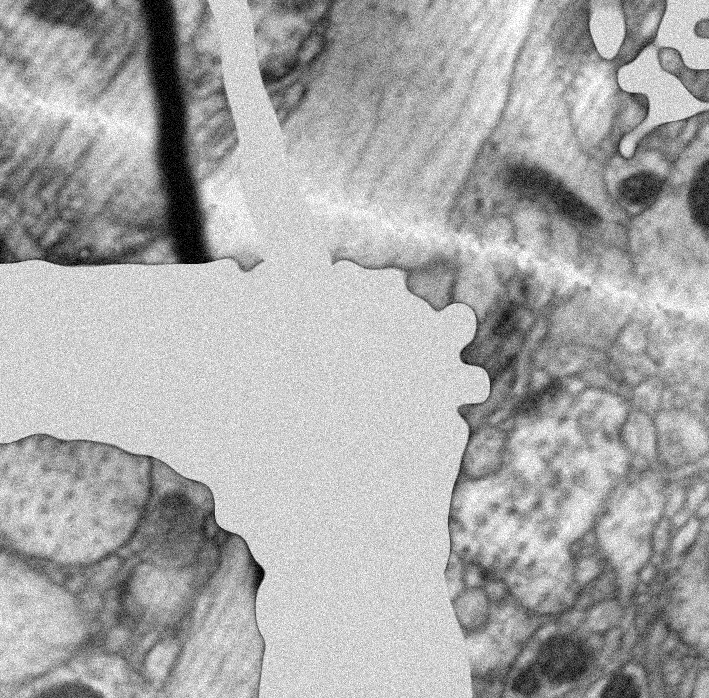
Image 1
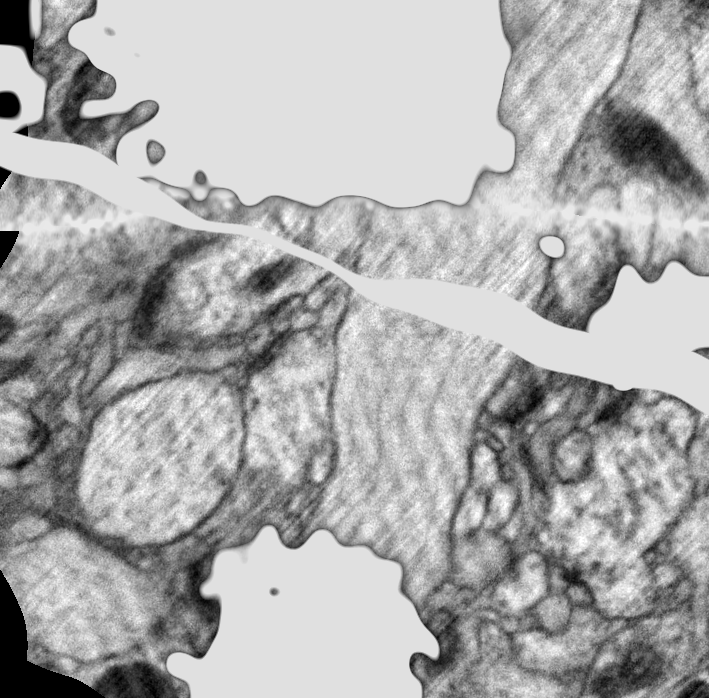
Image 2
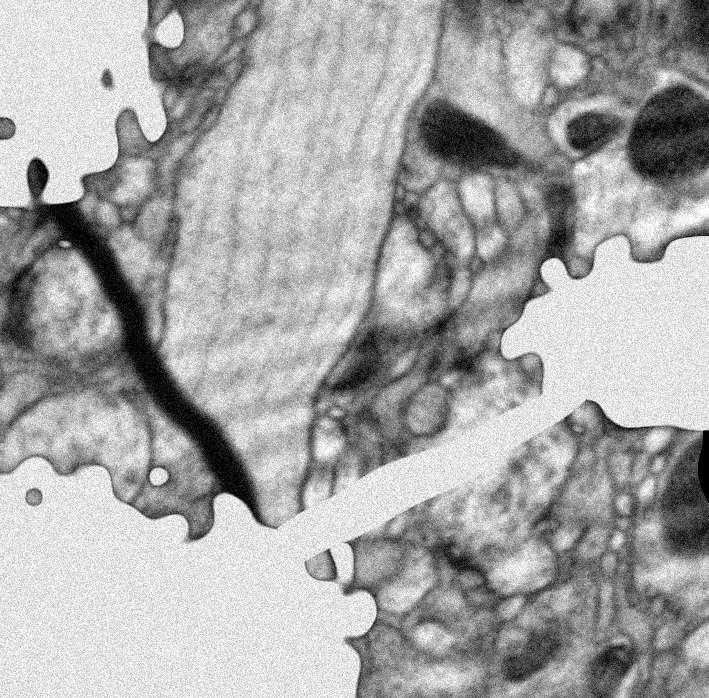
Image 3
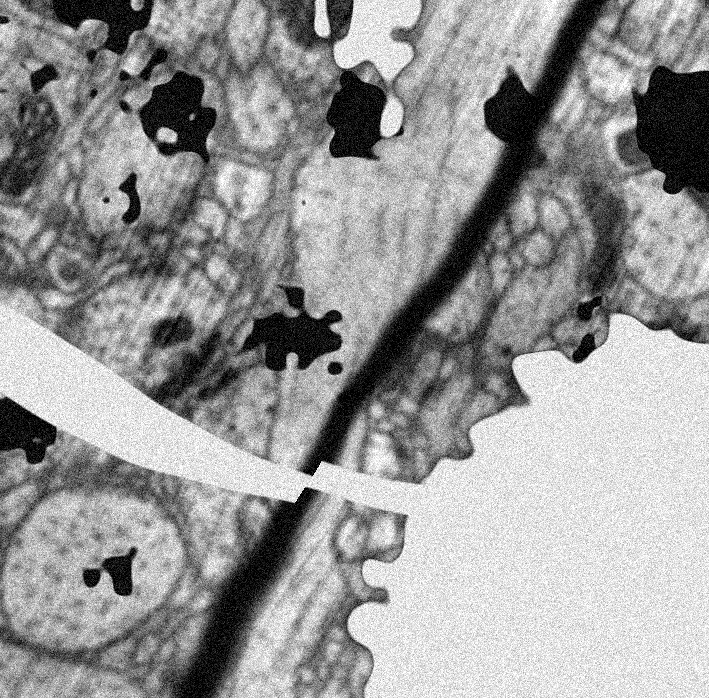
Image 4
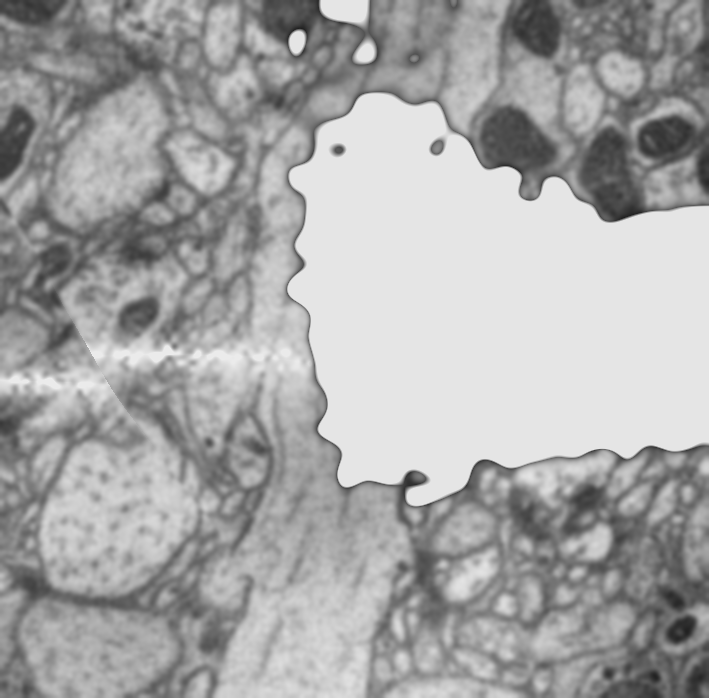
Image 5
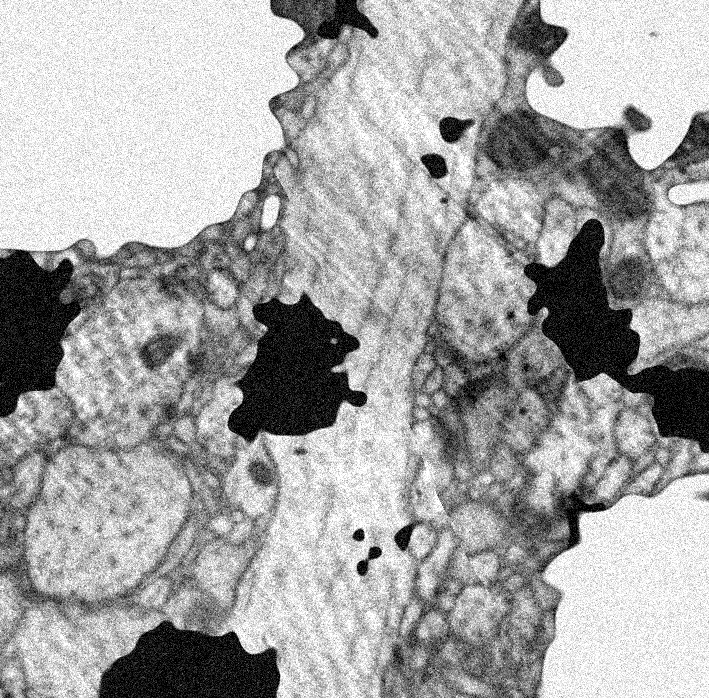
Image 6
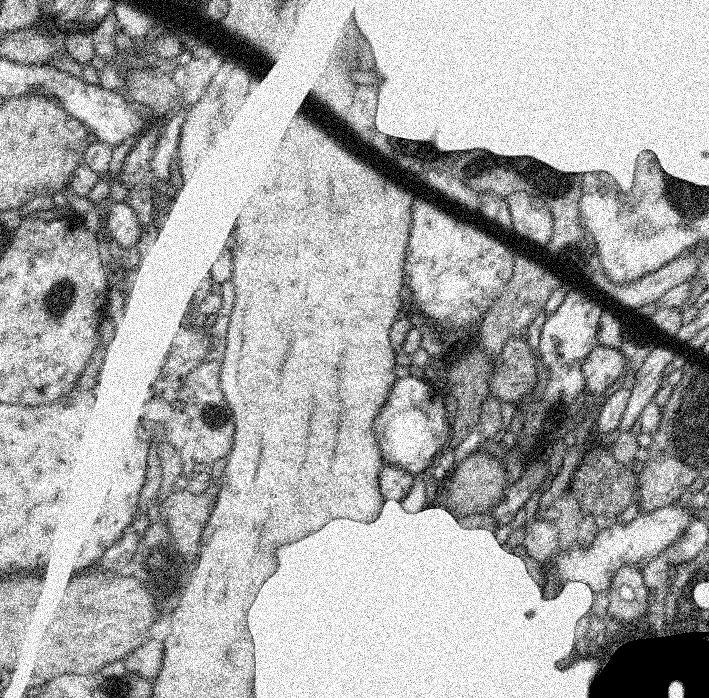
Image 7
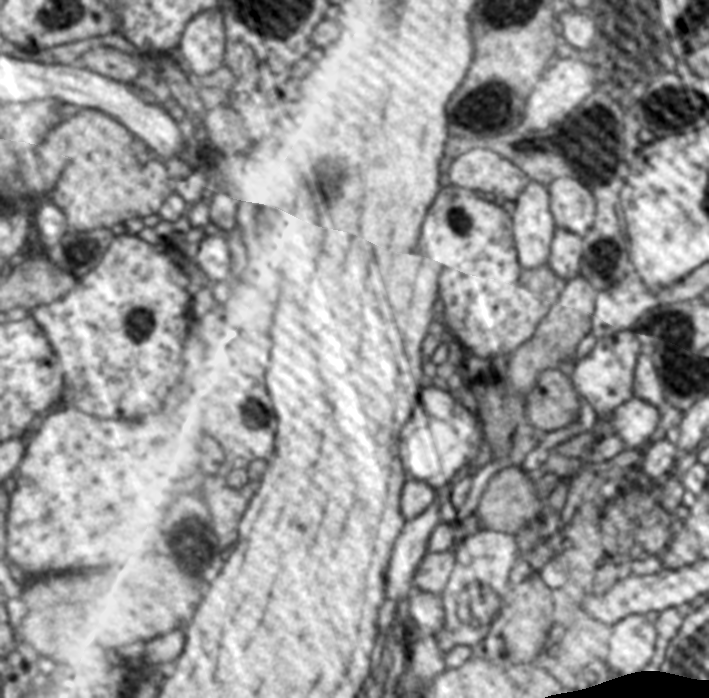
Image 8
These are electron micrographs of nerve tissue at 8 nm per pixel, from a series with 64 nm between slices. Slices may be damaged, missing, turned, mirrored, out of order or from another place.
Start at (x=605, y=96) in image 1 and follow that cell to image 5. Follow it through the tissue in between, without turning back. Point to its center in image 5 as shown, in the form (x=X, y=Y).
(x=584, y=101)

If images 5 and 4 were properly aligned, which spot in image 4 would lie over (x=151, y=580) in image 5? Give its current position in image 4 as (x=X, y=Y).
(x=125, y=636)

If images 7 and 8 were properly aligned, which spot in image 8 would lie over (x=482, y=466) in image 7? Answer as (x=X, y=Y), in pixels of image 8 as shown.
(x=505, y=486)

